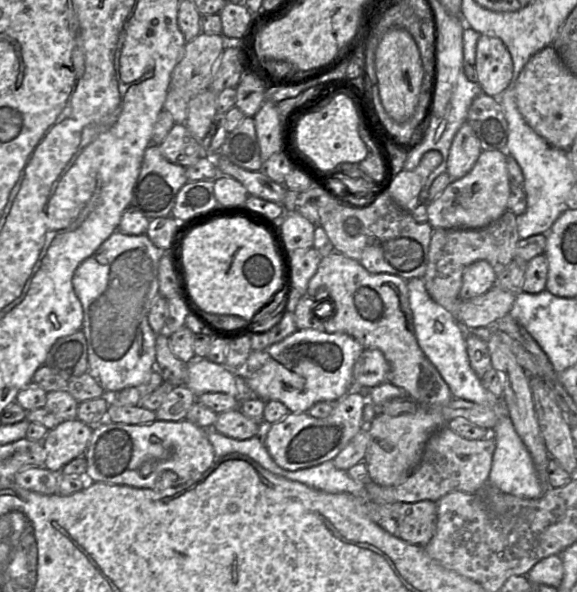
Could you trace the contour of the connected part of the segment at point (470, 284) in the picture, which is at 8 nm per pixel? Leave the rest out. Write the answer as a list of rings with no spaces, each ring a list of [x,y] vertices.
[[[485,260],[475,261],[463,272],[460,299],[468,300],[478,297],[495,286],[496,272]]]

